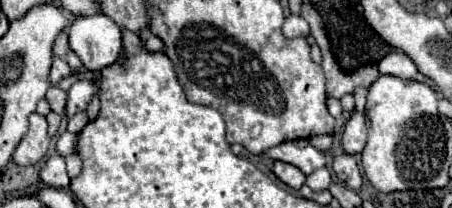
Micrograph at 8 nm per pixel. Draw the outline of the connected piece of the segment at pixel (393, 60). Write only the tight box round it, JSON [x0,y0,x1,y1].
[379,52,435,88]

